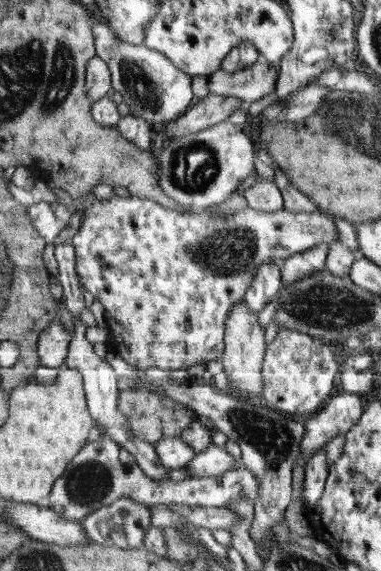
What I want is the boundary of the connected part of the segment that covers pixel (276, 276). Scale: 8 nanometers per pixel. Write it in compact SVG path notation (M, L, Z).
M270 262L262 264L256 272L256 280L246 294L246 302L250 312L260 314L266 304L270 303L277 295L282 286L282 264Z

